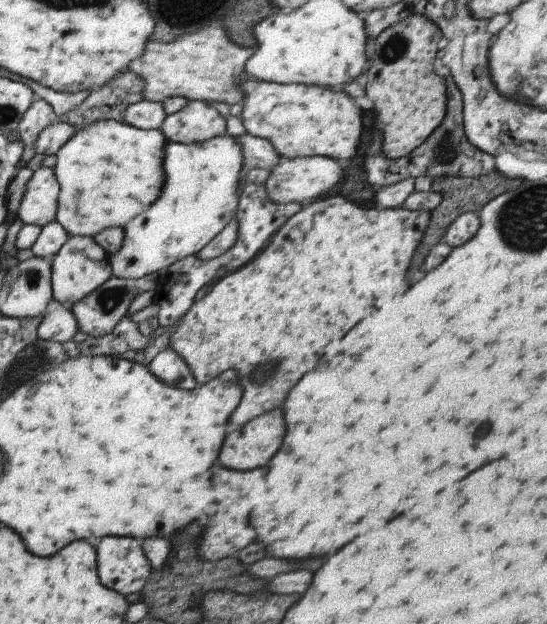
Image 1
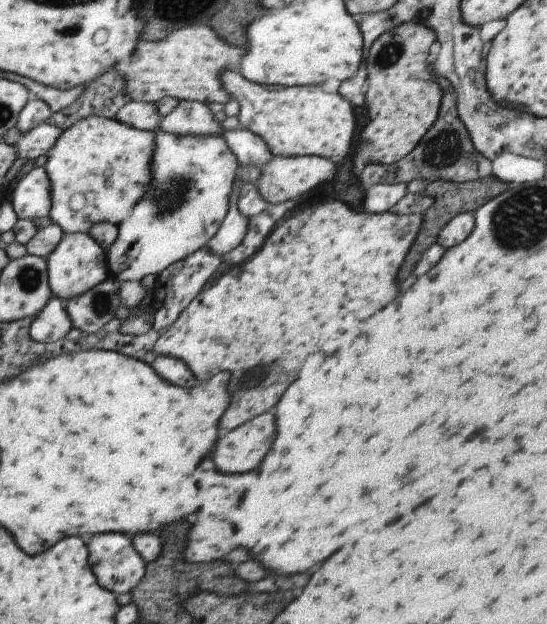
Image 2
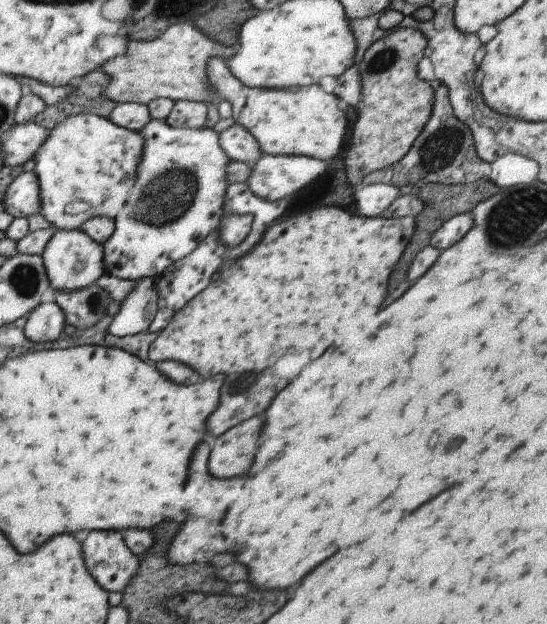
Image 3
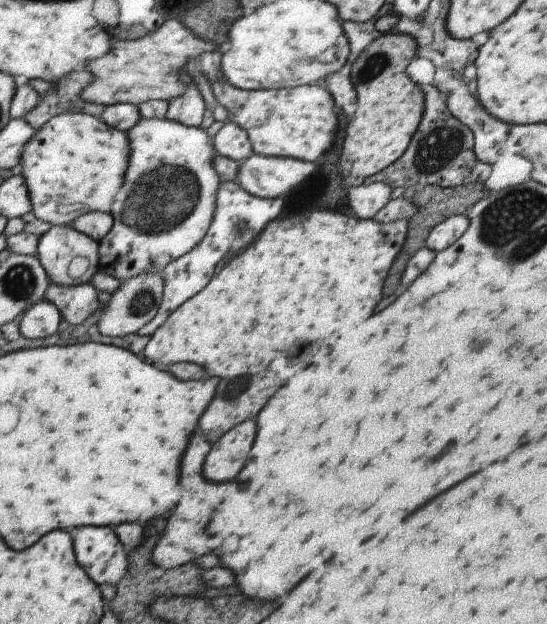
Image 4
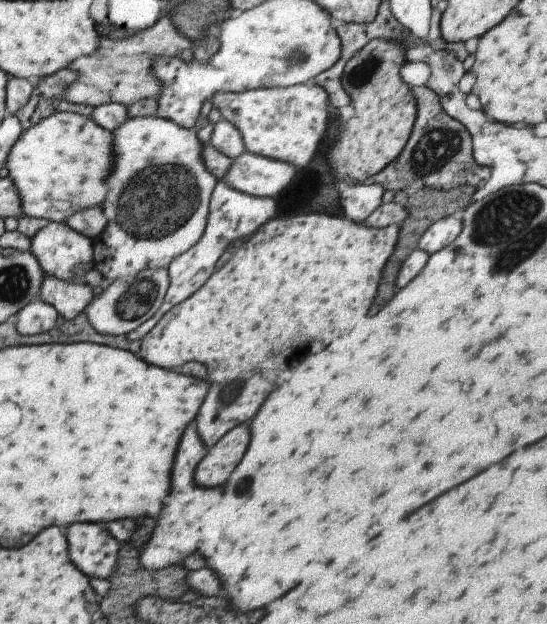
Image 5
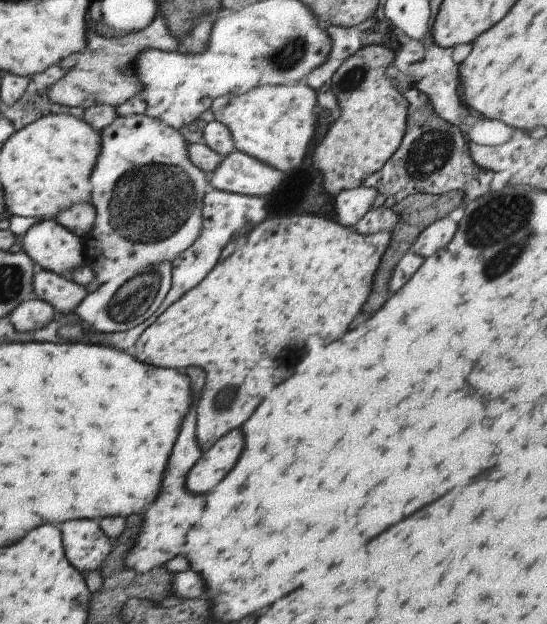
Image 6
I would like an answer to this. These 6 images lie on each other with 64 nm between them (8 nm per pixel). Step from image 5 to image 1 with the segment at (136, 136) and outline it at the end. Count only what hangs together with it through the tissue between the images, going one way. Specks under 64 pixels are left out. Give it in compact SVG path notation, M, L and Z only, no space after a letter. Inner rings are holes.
M221 136L191 146L167 142L163 158L163 192L149 210L123 228L123 246L117 254L109 256L113 278L141 280L171 268L179 260L197 256L207 242L211 242L233 218L237 218L239 194L245 180L251 176L243 176L241 168L243 148L233 136Z

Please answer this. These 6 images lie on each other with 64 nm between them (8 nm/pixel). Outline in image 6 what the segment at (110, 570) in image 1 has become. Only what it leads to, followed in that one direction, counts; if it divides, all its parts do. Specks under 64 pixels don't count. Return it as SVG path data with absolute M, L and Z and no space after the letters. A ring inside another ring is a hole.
M71 520L59 526L61 546L67 562L81 574L83 570L97 570L113 548L113 540L103 536L95 520Z

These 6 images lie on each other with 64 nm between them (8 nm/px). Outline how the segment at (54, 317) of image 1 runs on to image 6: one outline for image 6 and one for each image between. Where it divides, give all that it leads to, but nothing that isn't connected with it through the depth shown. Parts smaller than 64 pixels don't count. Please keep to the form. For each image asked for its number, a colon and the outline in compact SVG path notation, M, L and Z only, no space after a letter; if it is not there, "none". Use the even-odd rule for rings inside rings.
2: M51 298L31 320L29 338L37 344L55 344L57 340L65 340L65 336L73 330L65 306L61 300Z
3: M47 302L35 306L23 324L23 334L29 342L53 342L59 336L63 336L63 326L65 326L65 316L59 310L59 304Z
4: M35 302L31 304L19 318L19 334L27 340L39 340L51 336L59 326L59 310L51 302Z
5: M31 302L15 314L15 330L19 336L41 336L51 332L57 322L57 312L45 302Z
6: M23 300L7 314L7 320L17 332L31 332L51 322L53 312L55 310L43 300Z

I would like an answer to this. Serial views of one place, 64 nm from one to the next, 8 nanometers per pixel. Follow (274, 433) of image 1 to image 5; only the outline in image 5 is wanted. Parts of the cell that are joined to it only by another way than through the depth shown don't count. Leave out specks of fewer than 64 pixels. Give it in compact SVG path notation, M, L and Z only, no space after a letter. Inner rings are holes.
M249 424L235 426L221 440L217 440L203 460L197 464L195 482L205 488L221 486L239 464L249 444Z

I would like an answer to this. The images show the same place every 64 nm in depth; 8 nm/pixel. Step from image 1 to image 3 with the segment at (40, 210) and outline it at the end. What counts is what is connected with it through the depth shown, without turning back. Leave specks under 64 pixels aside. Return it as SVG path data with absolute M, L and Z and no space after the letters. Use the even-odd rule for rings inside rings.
M25 172L11 180L3 194L3 208L11 218L27 218L31 214L39 214L39 184L35 172Z

